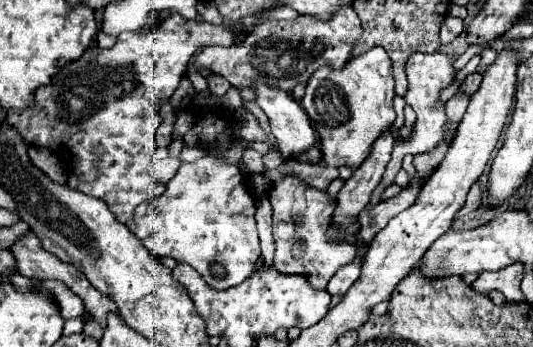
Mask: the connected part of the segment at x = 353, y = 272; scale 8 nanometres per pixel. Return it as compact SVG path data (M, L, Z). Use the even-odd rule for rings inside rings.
M354 259L354 263L348 263L346 267L340 267L334 277L330 279L326 291L330 295L340 295L344 297L346 291L352 287L352 283L356 283L360 279L360 267L362 267L362 259Z

